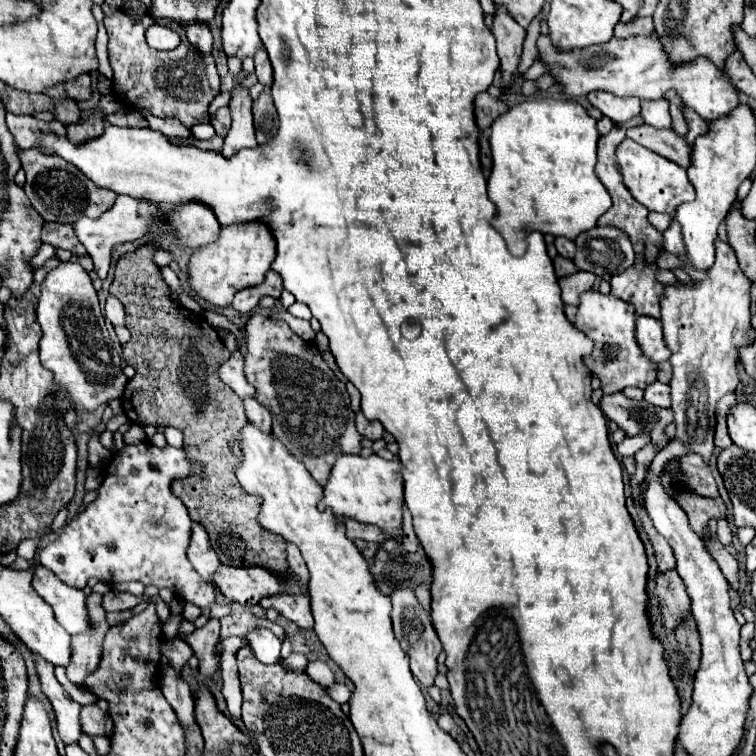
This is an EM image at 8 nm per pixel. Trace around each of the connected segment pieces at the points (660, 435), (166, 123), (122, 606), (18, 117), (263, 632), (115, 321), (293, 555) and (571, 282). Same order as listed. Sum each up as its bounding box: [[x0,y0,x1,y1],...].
[[600,392,668,450],[140,108,192,138],[102,590,142,612],[5,112,66,150],[248,628,282,664],[104,298,124,326],[288,544,308,582],[560,272,596,306]]

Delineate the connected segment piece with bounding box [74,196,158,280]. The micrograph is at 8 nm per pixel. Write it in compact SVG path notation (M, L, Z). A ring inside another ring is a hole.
M118 196L114 206L108 212L104 212L100 218L96 218L96 220L80 218L78 222L74 222L74 232L76 232L78 240L84 244L86 252L92 256L94 272L98 274L100 280L106 278L106 274L108 274L111 267L111 252L114 244L142 238L144 232L154 222L154 216L158 216L158 208L154 204L150 204L146 200L130 198L130 196Z

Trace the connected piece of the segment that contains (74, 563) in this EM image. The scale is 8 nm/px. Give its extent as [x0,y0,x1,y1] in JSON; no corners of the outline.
[40,442,220,608]

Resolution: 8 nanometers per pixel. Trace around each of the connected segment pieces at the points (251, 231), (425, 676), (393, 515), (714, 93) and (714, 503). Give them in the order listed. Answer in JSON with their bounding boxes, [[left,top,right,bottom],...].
[[190,222,276,306],[392,588,442,688],[320,454,402,538],[538,34,740,122],[678,496,726,534]]

